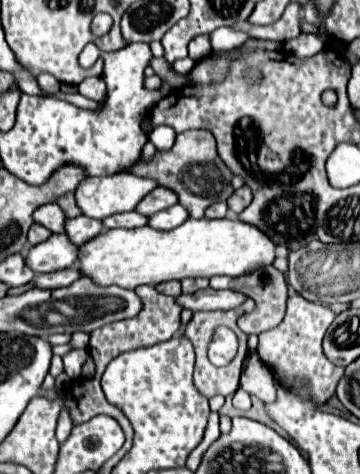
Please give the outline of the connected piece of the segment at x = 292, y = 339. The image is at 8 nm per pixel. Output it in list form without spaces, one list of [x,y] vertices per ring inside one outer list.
[[[300,294],[290,296],[286,302],[286,316],[284,320],[276,326],[270,328],[262,334],[258,334],[258,354],[260,358],[282,372],[288,380],[290,386],[302,396],[310,398],[316,404],[328,402],[328,398],[336,392],[336,384],[342,378],[344,368],[334,366],[322,352],[322,338],[328,330],[328,326],[334,320],[334,312],[322,304],[308,302]]]

